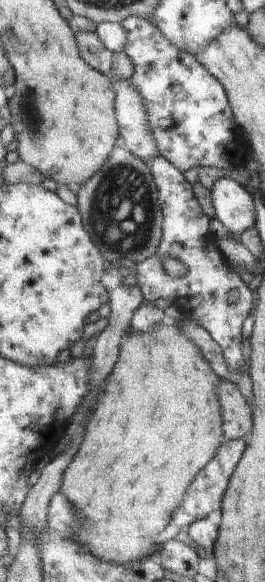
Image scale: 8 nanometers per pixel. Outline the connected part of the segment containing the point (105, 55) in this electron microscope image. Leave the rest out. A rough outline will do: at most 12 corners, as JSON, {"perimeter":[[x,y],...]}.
{"perimeter":[[99,33],[78,34],[83,58],[111,80],[115,54]]}

